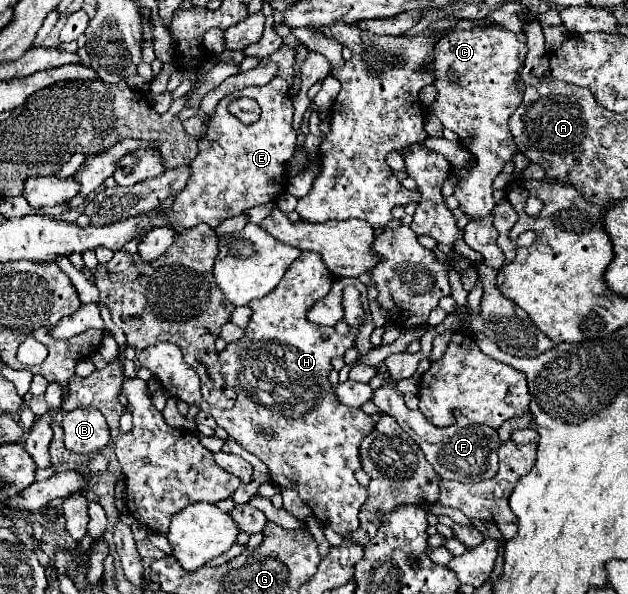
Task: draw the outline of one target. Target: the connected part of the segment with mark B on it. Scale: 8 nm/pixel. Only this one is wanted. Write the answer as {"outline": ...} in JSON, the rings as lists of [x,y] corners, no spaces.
{"outline":[[[78,407],[64,415],[64,445],[76,453],[96,453],[110,441],[106,419],[98,409]]]}

